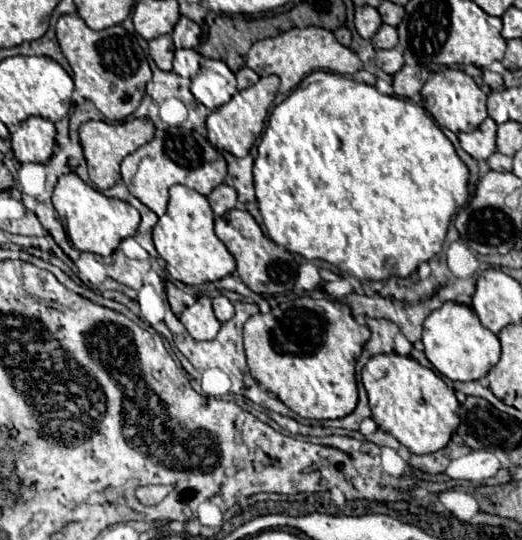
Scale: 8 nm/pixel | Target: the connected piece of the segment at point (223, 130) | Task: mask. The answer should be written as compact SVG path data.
M263 76L257 84L237 92L237 96L233 96L233 100L229 100L227 104L223 104L217 110L213 110L206 119L209 142L215 148L227 150L227 152L231 152L237 158L249 154L249 150L256 143L257 136L263 130L263 124L265 124L269 106L275 100L277 88L279 88L279 78L277 76Z

